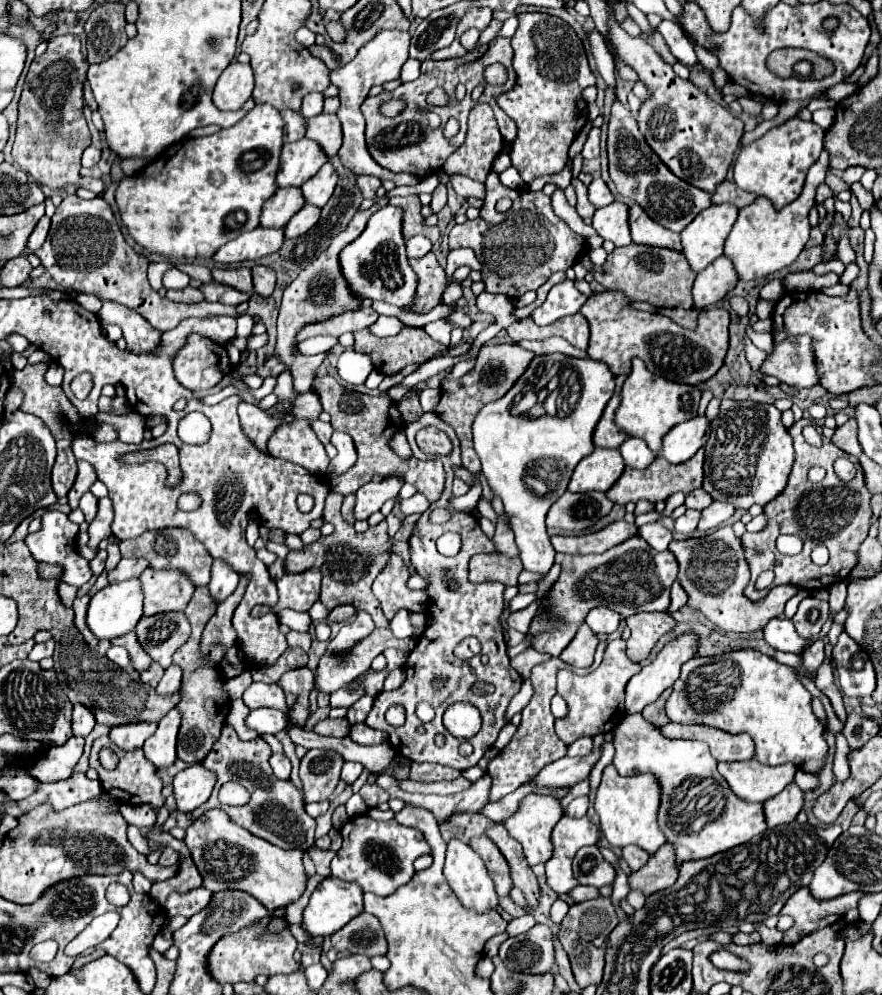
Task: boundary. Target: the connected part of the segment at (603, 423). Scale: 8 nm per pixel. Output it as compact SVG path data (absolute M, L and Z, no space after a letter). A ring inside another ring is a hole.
M614 395L610 399L610 403L606 405L604 409L604 415L596 427L596 433L594 433L594 445L596 447L608 447L608 449L618 449L626 439L628 435L614 423L614 413L618 409L618 403L620 403L620 397Z

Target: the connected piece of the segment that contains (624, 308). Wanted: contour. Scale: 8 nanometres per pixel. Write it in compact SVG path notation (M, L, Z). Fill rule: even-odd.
M606 290L590 296L581 307L579 312L584 315L590 326L590 359L604 361L614 375L628 375L632 357L640 357L652 373L686 385L700 385L708 381L722 367L724 355L728 351L730 325L730 315L726 309L702 309L698 317L698 329L688 331L657 311L638 311L632 309L630 303L632 301L625 297L622 291Z

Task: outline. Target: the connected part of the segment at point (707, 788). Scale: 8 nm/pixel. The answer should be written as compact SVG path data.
M640 713L626 715L624 721L614 729L614 735L614 767L618 773L630 775L630 771L650 771L660 781L662 803L658 823L666 839L676 849L678 865L688 859L704 859L728 851L768 829L762 803L746 803L744 799L738 799L734 791L730 791L726 779L722 779L722 775L716 771L716 761L706 743L666 739Z

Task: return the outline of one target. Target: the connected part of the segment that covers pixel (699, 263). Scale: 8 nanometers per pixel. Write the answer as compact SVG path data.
M732 203L710 205L680 233L684 255L694 271L706 269L724 253L724 241L738 217Z

